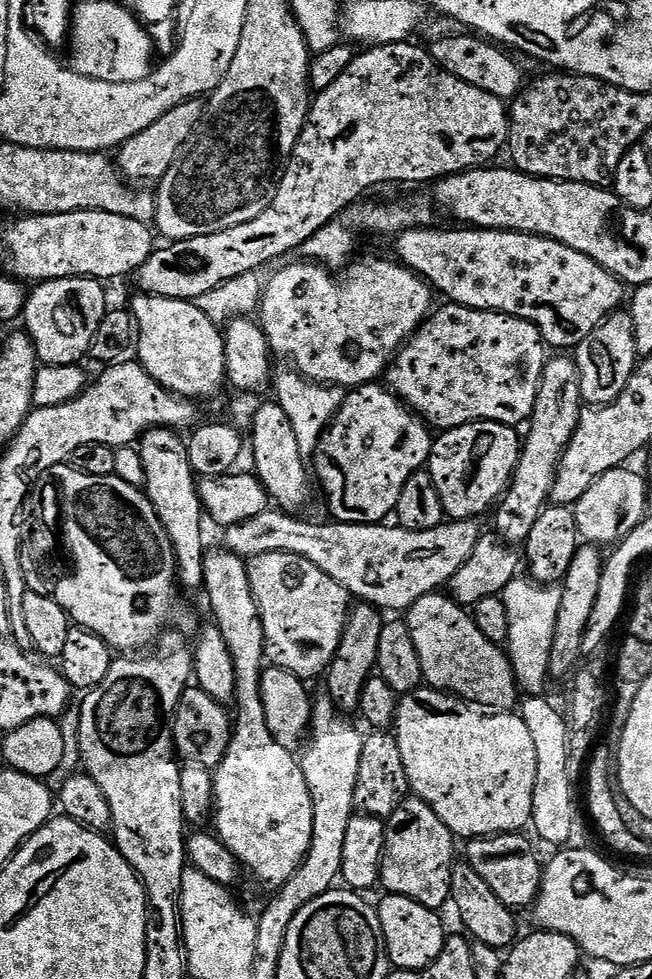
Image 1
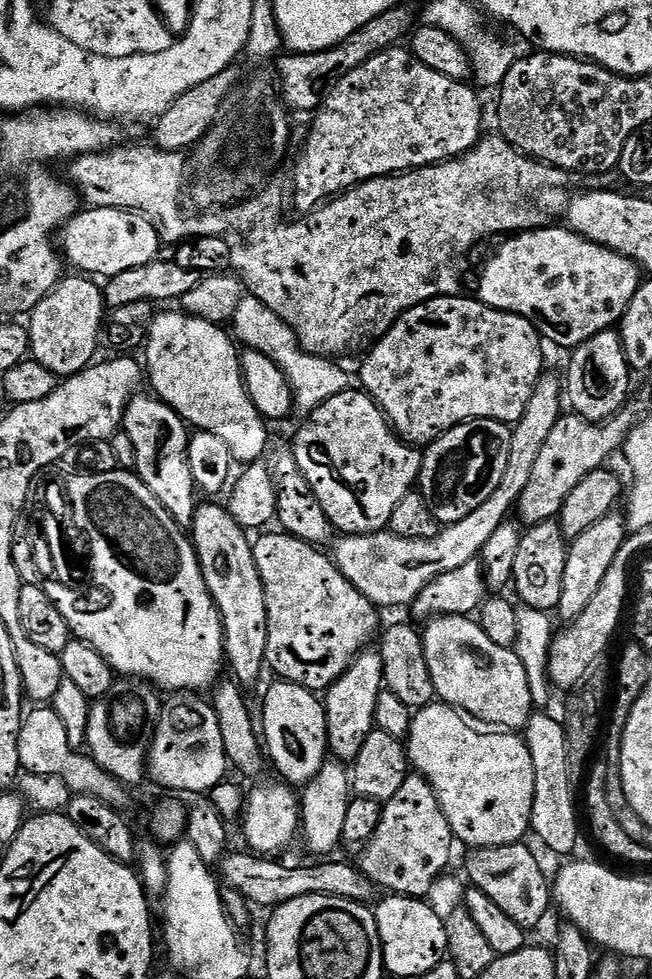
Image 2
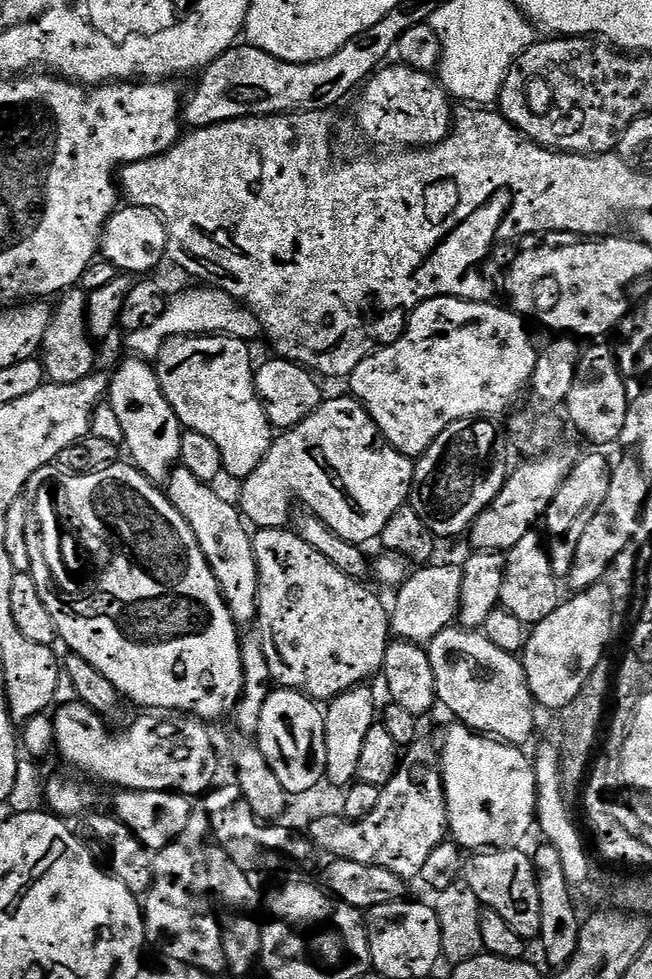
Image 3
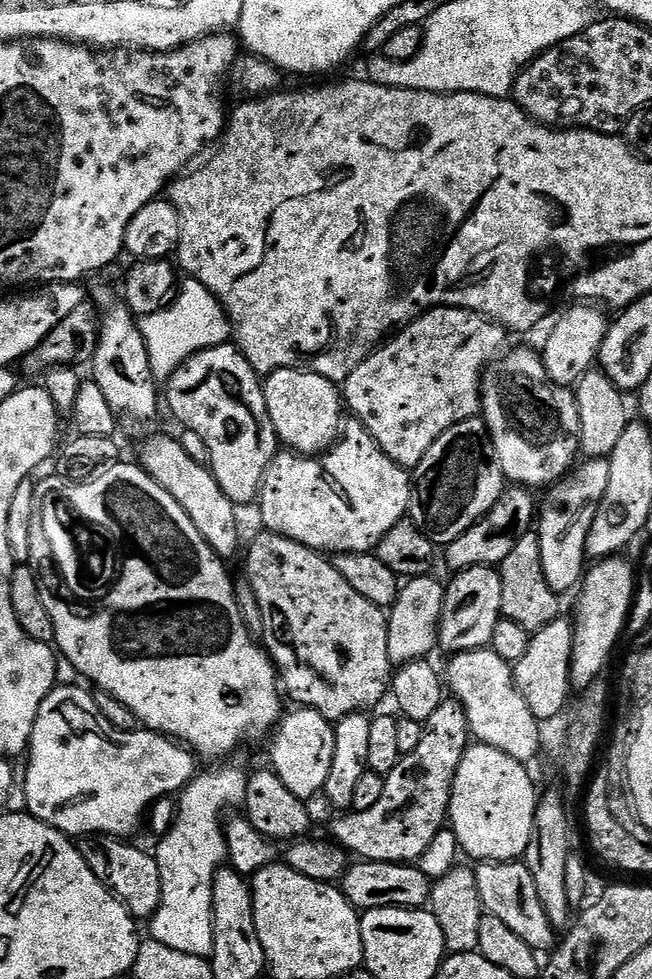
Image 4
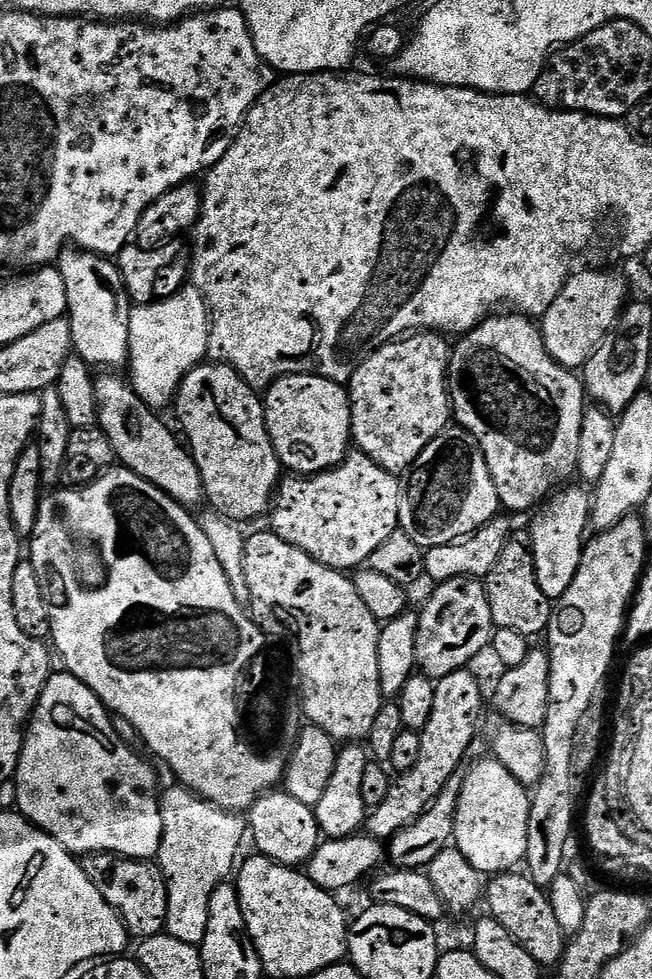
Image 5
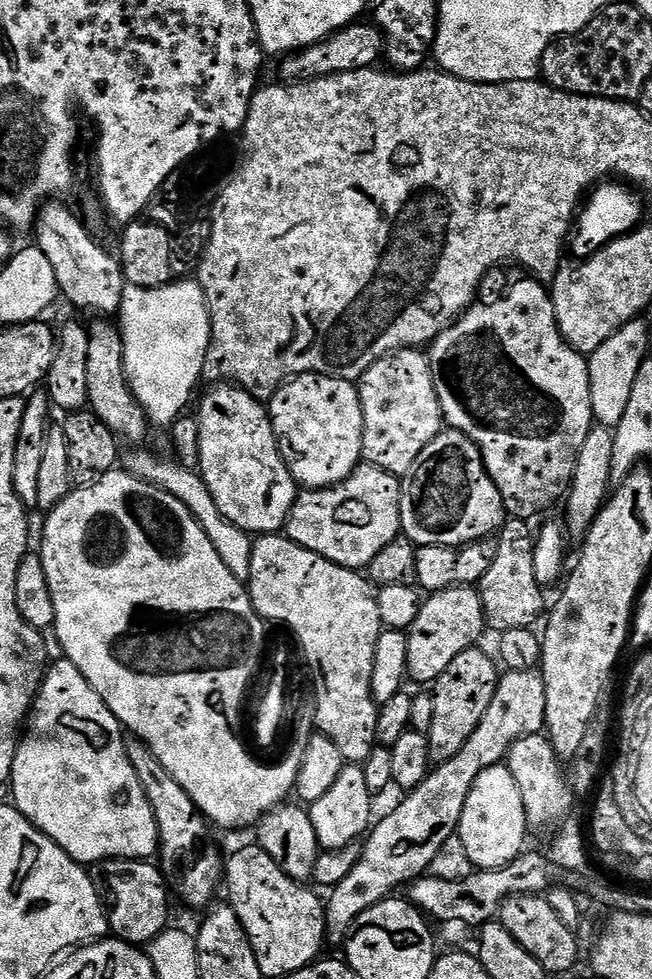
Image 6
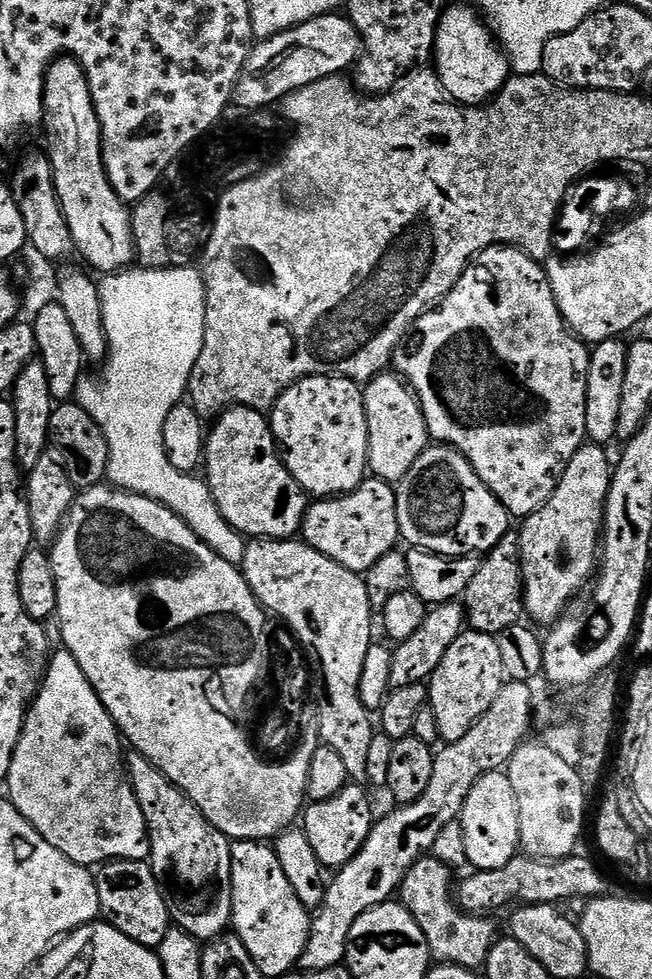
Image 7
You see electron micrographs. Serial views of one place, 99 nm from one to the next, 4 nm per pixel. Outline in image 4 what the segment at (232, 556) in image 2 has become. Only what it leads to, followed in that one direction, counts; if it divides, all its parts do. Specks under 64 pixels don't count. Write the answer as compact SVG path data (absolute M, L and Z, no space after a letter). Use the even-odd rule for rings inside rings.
M152 436L140 448L138 463L174 502L186 510L190 522L202 534L205 542L216 551L217 556L229 558L236 552L236 547L240 544L240 532L236 529L237 505L233 504L226 494L218 486L218 482L212 477L211 471L205 465L194 462L186 450L182 450L179 439L168 436Z

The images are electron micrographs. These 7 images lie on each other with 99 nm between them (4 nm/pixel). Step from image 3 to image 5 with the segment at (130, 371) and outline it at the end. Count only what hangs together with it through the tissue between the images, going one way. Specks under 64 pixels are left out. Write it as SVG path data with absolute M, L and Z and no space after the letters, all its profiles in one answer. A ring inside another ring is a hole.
M68 246L61 251L58 267L62 274L62 282L66 282L67 315L72 321L72 343L75 355L81 356L96 370L120 370L123 364L125 367L130 360L128 352L131 338L130 318L134 305L128 297L126 282L120 273L121 265L116 264L109 257L99 256L96 252L85 252L82 248Z

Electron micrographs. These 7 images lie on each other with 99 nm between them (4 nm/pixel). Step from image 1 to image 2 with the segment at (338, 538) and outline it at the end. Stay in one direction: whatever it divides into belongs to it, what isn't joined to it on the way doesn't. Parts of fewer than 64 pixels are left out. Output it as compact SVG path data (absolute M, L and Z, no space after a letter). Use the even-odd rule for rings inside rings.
M552 370L545 371L540 381L536 384L534 394L530 394L530 402L526 404L526 414L522 414L522 418L512 428L510 458L506 458L506 471L502 474L502 482L498 482L498 490L494 490L494 494L490 494L490 498L486 498L486 502L482 502L482 506L478 506L478 510L474 510L474 514L466 514L466 518L462 518L462 522L457 524L441 527L440 532L434 538L402 538L394 535L391 530L371 532L361 536L341 535L334 544L334 549L336 548L336 552L334 551L336 569L371 604L375 604L377 609L385 610L384 608L400 608L403 604L404 607L411 605L412 600L422 592L426 585L434 582L434 578L438 578L438 574L458 570L458 566L466 566L466 562L477 559L482 546L486 546L490 534L494 534L494 530L498 530L498 526L506 523L509 519L508 511L511 508L513 511L513 508L519 503L522 490L528 485L530 473L534 470L534 461L538 459L538 453L542 451L542 442L546 442L546 437L549 436L550 430L554 430L554 426L559 422L562 415L560 400L562 404L561 377L559 380L552 373Z

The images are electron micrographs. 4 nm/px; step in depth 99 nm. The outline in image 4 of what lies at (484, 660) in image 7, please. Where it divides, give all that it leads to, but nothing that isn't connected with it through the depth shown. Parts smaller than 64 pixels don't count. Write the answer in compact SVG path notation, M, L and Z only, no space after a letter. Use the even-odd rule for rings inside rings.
M445 698L423 726L422 742L410 754L401 756L398 766L384 777L381 800L370 810L337 815L340 817L332 824L331 839L361 861L416 862L434 836L446 828L452 783L464 751L470 747L466 710L455 698Z

